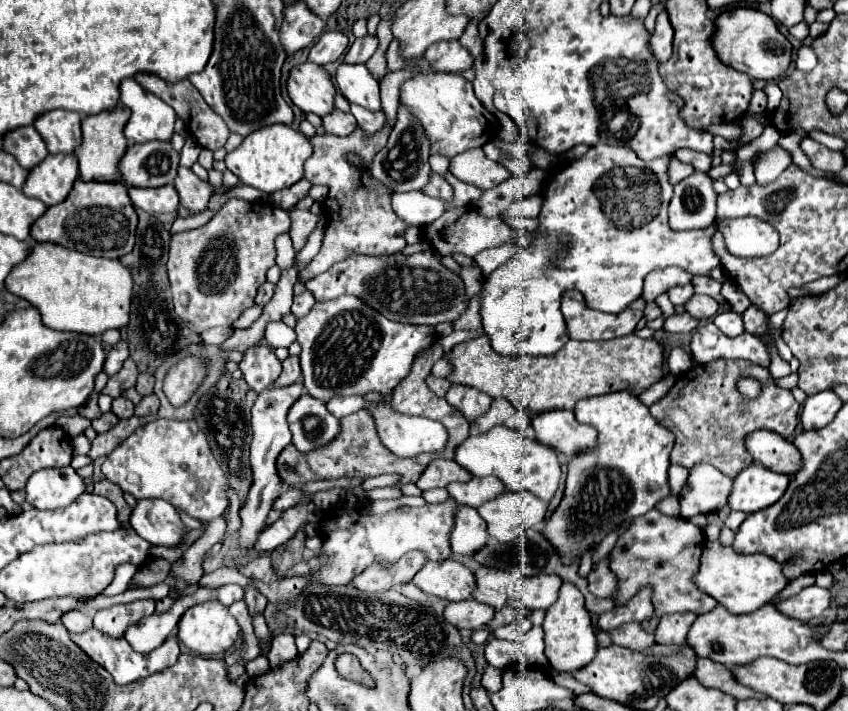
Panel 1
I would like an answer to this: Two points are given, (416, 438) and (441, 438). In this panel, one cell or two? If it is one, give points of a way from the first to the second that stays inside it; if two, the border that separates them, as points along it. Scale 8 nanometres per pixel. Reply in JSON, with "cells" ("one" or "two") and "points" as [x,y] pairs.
{"cells":"one","points":[[428,433]]}

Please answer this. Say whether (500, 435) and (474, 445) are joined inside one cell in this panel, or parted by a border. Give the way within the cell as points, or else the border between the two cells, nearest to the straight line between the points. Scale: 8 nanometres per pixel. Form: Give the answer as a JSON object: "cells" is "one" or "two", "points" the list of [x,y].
{"cells":"one","points":[[487,443]]}

